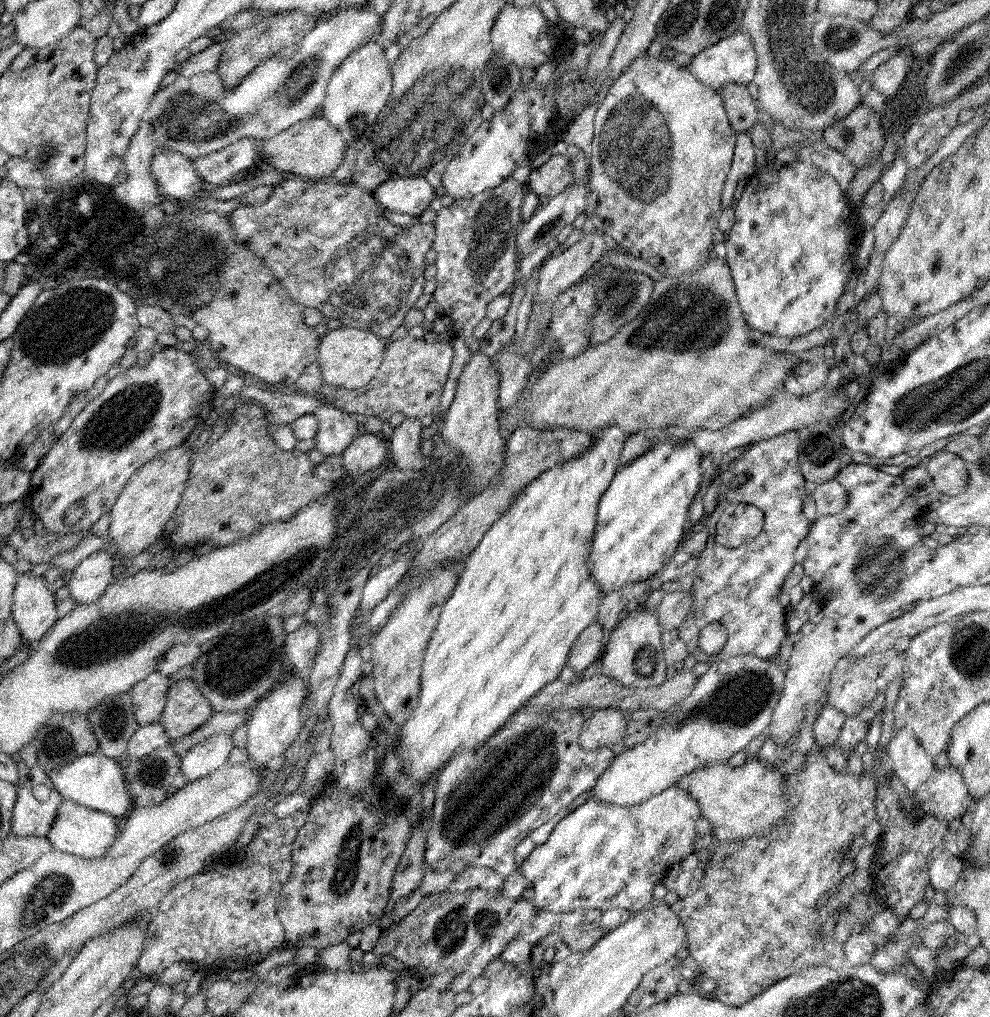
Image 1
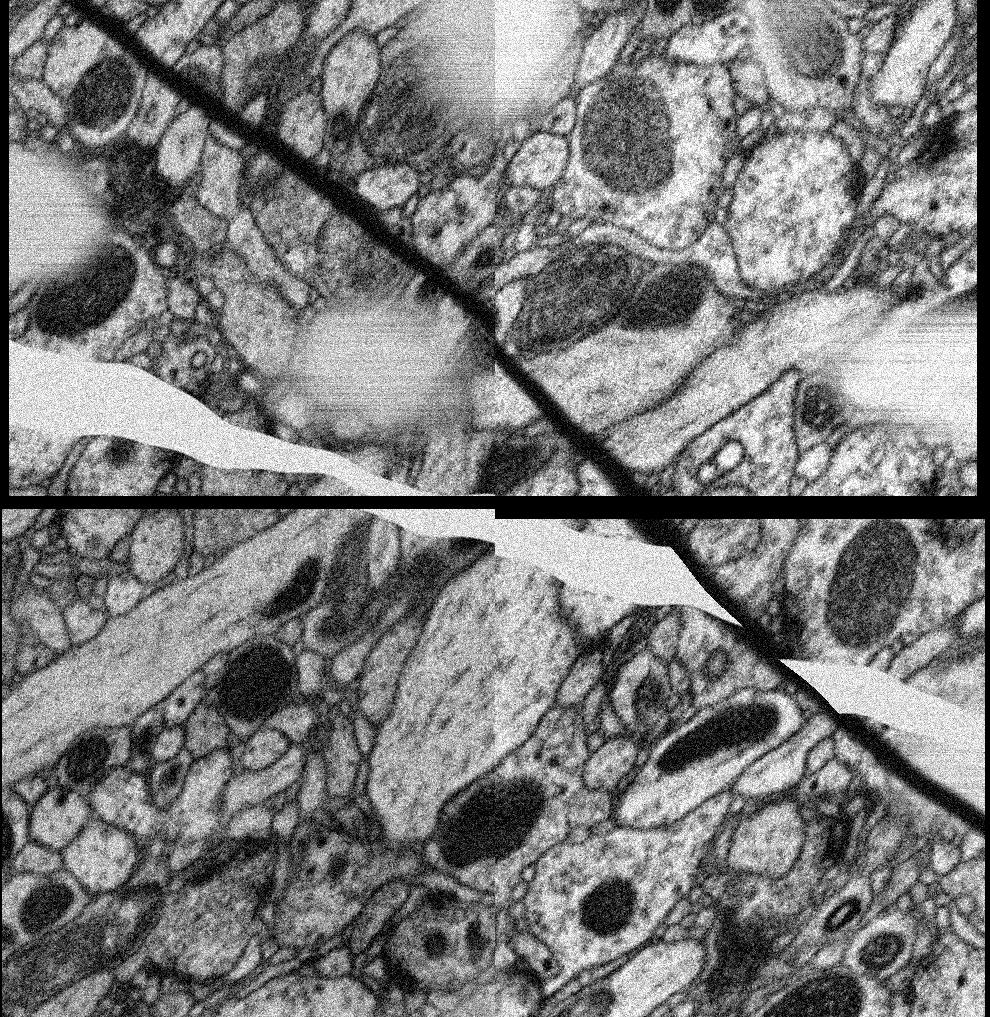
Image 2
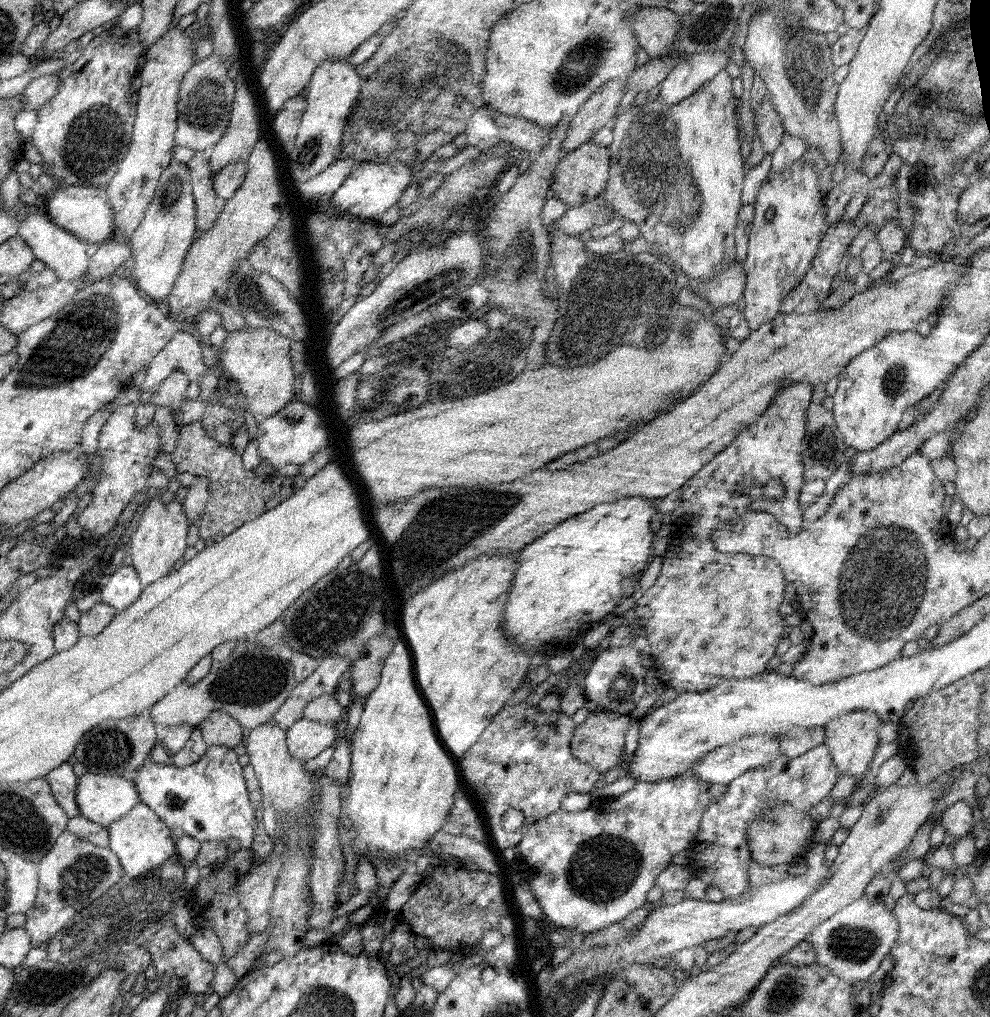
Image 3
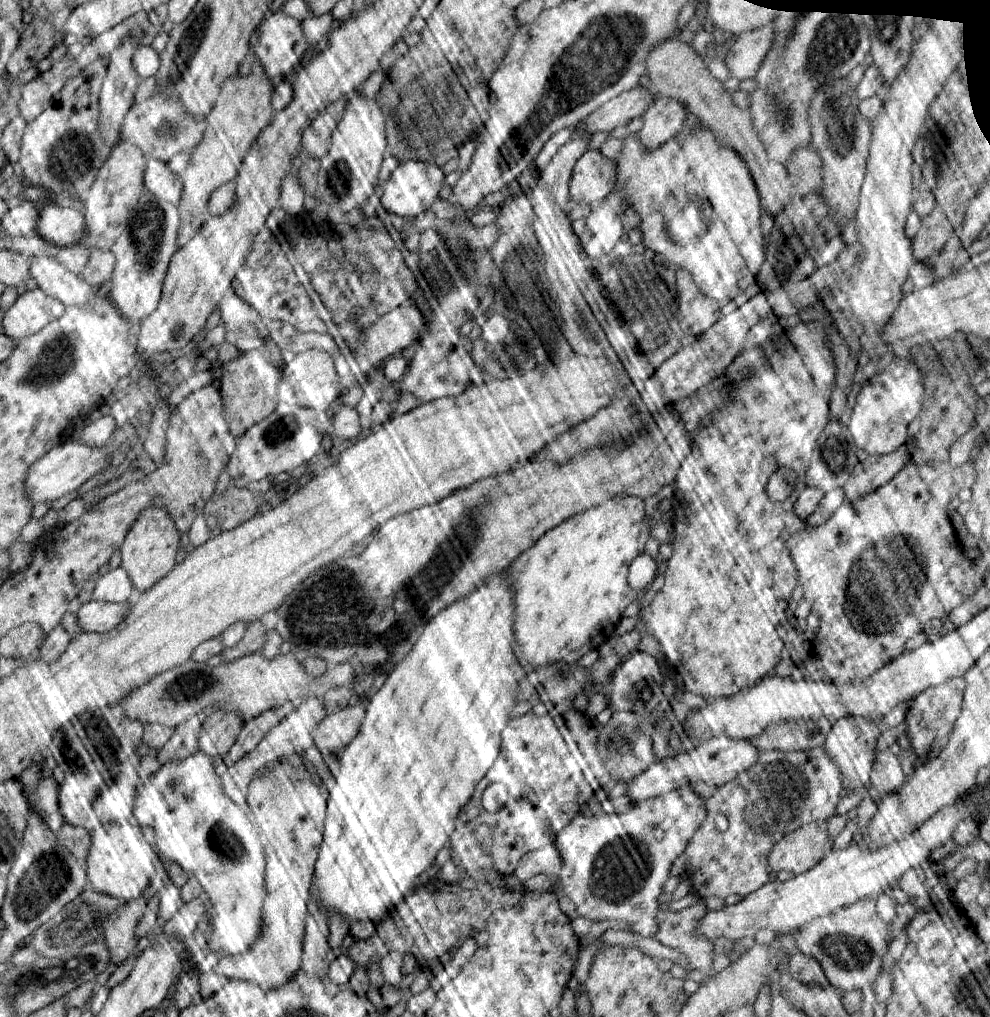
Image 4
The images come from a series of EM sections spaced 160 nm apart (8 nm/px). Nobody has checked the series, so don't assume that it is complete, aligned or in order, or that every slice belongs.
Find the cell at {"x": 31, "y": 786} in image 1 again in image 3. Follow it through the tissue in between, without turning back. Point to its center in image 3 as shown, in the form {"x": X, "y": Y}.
{"x": 101, "y": 799}

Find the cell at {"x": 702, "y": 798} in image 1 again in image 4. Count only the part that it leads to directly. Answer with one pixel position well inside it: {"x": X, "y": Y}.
{"x": 800, "y": 852}

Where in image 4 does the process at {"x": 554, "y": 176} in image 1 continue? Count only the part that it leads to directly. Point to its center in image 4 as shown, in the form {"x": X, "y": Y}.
{"x": 594, "y": 178}

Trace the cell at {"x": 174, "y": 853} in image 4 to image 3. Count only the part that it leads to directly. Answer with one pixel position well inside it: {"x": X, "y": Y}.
{"x": 210, "y": 801}

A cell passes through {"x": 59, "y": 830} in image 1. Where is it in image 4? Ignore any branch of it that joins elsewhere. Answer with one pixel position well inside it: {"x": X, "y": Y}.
{"x": 121, "y": 866}

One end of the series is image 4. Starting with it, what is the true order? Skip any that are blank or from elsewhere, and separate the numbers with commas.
4, 3, 2, 1

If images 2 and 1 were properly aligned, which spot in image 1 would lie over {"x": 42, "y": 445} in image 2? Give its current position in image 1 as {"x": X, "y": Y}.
{"x": 40, "y": 407}

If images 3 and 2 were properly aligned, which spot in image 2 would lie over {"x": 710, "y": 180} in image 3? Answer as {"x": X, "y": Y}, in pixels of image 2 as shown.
{"x": 700, "y": 161}

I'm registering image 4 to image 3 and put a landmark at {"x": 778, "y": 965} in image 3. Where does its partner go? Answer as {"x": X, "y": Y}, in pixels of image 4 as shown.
{"x": 787, "y": 971}

